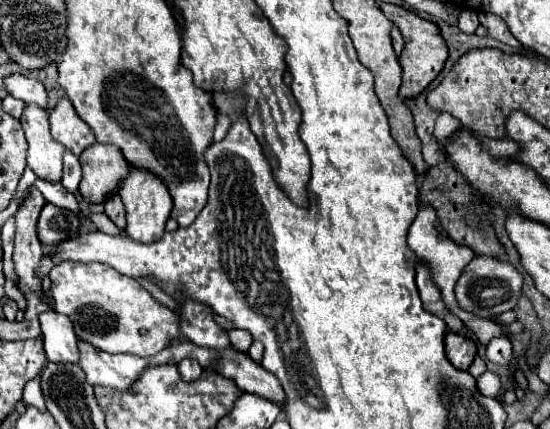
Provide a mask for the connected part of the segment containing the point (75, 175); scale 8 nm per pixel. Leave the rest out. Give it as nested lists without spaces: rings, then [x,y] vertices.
[[[66,151],[64,153],[64,177],[62,177],[62,185],[68,191],[76,191],[78,183],[82,179],[82,171],[80,171],[80,161],[74,153]]]

